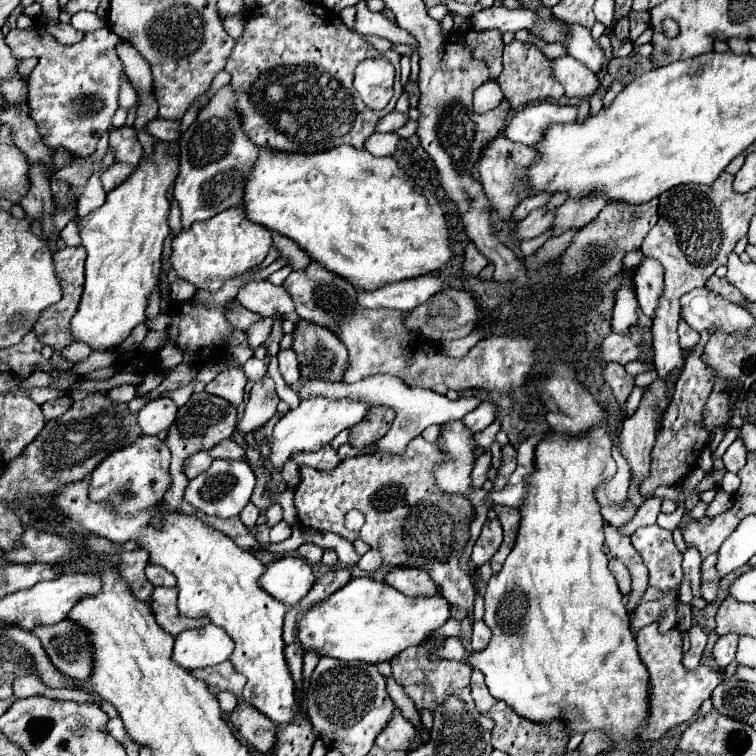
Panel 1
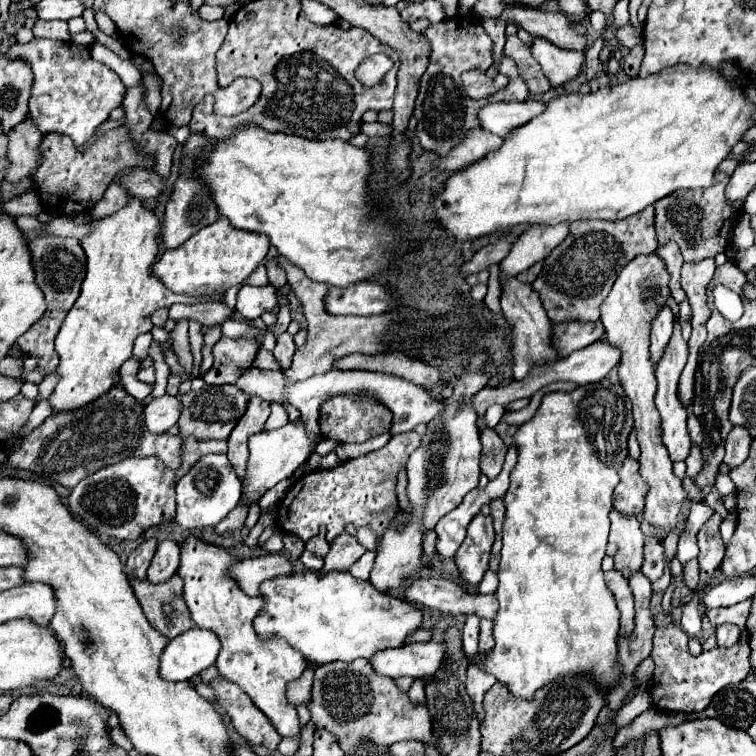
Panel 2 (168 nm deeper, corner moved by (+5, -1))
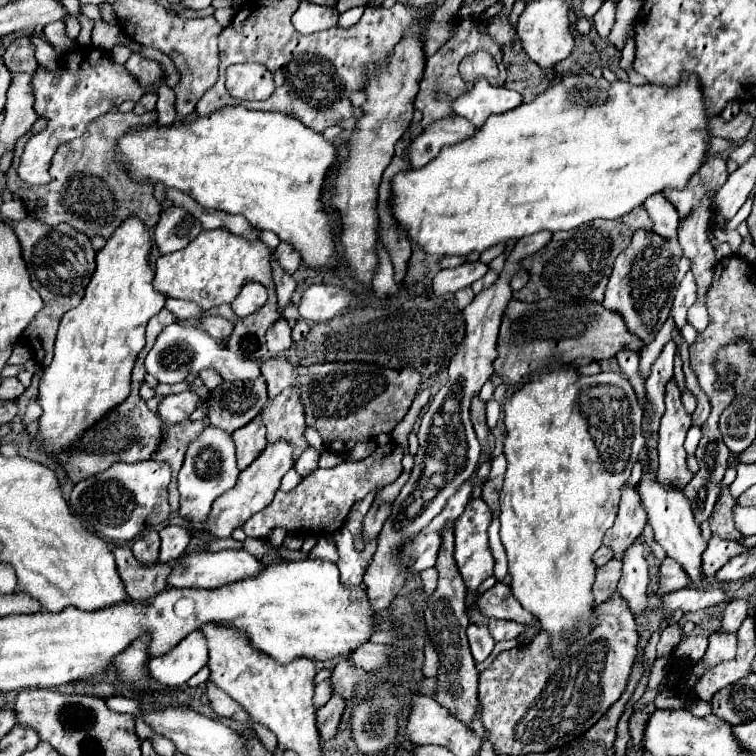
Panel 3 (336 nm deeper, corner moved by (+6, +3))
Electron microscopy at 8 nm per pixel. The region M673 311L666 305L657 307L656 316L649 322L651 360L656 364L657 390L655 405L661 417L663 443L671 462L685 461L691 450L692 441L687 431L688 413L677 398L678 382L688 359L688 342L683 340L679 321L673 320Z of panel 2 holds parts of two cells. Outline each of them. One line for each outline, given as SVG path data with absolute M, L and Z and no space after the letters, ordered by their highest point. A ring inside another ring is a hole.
M666 305L657 307L656 316L649 322L650 353L654 364L663 356L664 346L669 342L673 330L673 311Z
M674 321L669 342L664 346L663 356L660 357L660 361L656 364L655 376L658 386L654 399L657 411L661 417L663 443L665 443L667 452L669 452L671 462L685 461L692 445L691 438L689 438L689 431L687 431L688 413L686 408L680 405L679 399L677 398L678 382L687 359L688 342L683 340L679 321Z

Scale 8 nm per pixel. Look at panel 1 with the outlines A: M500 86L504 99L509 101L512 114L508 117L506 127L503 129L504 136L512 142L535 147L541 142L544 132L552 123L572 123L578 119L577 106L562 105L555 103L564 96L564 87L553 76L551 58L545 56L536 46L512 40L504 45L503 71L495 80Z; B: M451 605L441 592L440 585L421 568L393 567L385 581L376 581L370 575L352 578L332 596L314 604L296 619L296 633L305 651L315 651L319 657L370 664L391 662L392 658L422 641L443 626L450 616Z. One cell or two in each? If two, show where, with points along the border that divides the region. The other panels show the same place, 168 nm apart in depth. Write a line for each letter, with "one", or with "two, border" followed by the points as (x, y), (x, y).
A: two, border (554, 102), (552, 100), (540, 100), (513, 110)
B: two, border (384, 582), (410, 596), (442, 595)

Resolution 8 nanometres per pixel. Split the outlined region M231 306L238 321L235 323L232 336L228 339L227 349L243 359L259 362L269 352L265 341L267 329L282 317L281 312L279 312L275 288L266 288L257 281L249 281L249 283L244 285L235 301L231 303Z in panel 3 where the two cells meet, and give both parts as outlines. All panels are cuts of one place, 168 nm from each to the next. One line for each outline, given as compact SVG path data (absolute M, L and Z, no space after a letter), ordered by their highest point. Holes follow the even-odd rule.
M249 281L242 288L238 297L231 303L232 311L237 319L243 319L256 313L267 300L267 288L257 281Z
M267 288L264 306L235 323L234 332L226 345L227 349L243 359L259 362L269 352L265 333L270 325L281 319L281 315L275 288Z

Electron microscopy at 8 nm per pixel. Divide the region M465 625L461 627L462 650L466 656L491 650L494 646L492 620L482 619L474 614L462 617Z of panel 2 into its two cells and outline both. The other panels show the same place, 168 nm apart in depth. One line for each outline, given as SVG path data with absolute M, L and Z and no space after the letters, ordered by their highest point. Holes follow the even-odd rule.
M466 614L462 617L462 620L465 621L465 625L460 625L462 650L464 650L466 656L472 656L472 654L480 652L478 635L481 617L474 614Z
M481 618L478 638L478 648L480 652L491 650L492 646L494 646L492 620Z

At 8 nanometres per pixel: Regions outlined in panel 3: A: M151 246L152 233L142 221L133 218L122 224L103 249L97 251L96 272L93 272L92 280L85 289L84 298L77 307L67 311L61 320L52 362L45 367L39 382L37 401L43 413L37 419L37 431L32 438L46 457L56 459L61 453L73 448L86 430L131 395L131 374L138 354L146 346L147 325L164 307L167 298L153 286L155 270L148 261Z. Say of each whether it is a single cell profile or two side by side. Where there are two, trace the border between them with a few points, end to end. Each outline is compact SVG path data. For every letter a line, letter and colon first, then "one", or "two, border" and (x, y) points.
A: one

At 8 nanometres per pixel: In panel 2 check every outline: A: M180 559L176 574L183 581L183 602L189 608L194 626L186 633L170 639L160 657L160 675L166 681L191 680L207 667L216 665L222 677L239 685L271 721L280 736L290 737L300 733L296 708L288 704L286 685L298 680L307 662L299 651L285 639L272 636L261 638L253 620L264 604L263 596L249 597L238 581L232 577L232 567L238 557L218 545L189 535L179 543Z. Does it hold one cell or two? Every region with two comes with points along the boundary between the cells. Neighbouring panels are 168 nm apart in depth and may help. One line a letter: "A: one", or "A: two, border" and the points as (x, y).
A: two, border (194, 626), (208, 628), (218, 639), (220, 649), (215, 663)

